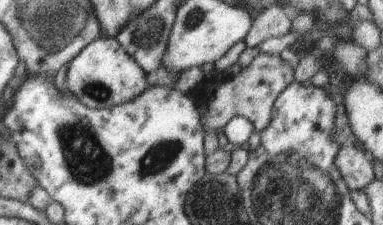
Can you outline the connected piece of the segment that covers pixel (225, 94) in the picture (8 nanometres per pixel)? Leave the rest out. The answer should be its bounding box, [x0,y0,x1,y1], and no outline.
[194,52,294,134]

